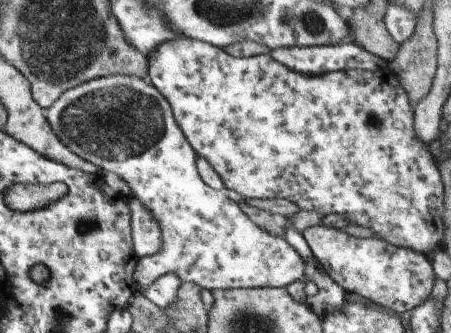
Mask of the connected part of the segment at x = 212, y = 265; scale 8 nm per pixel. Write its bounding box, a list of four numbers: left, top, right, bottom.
[43,75,306,290]

